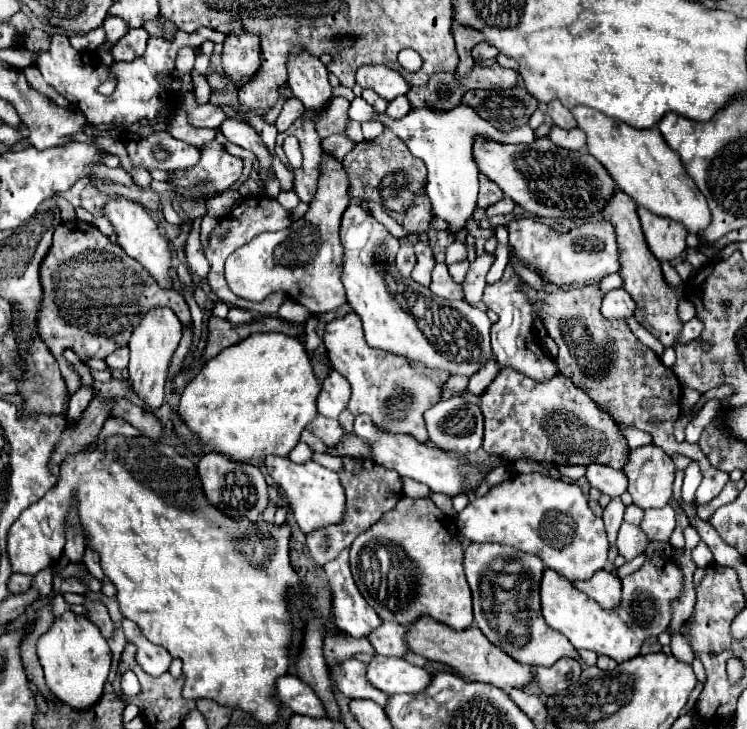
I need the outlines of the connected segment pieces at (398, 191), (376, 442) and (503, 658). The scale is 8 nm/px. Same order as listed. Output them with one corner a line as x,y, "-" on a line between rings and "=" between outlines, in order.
384,128
384,132
376,136
372,142
354,144
354,148
346,154
342,164
350,180
348,186
350,198
366,198
382,204
388,210
402,214
412,206
412,200
416,198
416,190
420,192
420,188
424,188
428,176
424,162
412,156
412,152
408,152
408,146
400,138
392,136
388,128
=
356,416
356,424
354,424
354,432
356,436
364,438
370,446
372,452
372,460
384,468
396,470
402,478
414,478
416,482
422,482
426,486
430,486
432,492
444,492
450,496
456,496
460,492
464,492
468,486
478,488
482,482
482,474
486,472
486,468
470,464
470,462
462,462
458,456
444,452
436,446
426,446
418,440
414,440
408,434
392,434
392,432
384,432
380,428
376,428
376,424
372,424
370,416
=
422,616
422,618
414,620
412,624
408,624
406,646
414,654
424,656
426,660
448,664
458,674
462,674
462,678
476,680
476,682
488,682
488,684
498,686
502,690
506,690
506,688
520,688
520,686
524,686
524,684
528,684
532,680
532,668
528,668
526,664
516,662
506,652
502,652
500,648
492,646
488,642
488,638
480,632
478,626
470,626
466,630
458,632
454,628
438,624
430,616

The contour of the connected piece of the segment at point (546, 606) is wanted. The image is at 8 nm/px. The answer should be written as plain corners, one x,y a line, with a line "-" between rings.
650,558
640,570
628,574
622,582
622,604
614,610
602,610
584,592
578,592
572,582
552,570
544,570
540,582
540,608
546,624
564,634
570,644
580,650
594,650
596,654
608,654
618,664
640,654
640,646
648,636
658,636
670,622
670,600
674,600
682,588
682,572
670,558

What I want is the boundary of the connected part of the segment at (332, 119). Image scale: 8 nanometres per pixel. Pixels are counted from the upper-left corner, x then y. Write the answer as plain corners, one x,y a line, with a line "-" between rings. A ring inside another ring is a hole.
332,98
324,110
310,112
310,120
314,122
320,138
328,138
334,132
344,132
348,122
348,106
350,102
346,98

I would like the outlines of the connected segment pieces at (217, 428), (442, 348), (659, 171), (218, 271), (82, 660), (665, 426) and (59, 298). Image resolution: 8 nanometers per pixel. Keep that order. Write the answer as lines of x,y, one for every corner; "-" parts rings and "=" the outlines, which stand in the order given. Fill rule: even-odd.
252,334
232,348
224,348
218,356
208,360
198,376
194,376
178,402
178,416
190,428
202,446
210,446
232,460
266,458
270,454
288,456
298,444
300,432
316,416
316,398
320,382
310,366
310,358
298,338
286,334
=
350,204
342,214
340,242
344,246
342,282
346,296
354,312
362,318
366,342
372,348
466,378
494,358
488,316
466,300
440,298
412,278
402,278
394,264
400,246
398,238
356,204
=
586,106
574,108
572,114
578,122
578,128
586,132
588,152
608,170
616,186
626,192
638,206
644,206
656,216
684,224
684,228
696,236
700,236
702,228
708,228
710,208
704,194
696,188
694,180
688,178
688,172
684,170
678,154
668,148
656,126
648,130
636,130
=
248,198
248,200
240,202
240,204
236,206
236,210
234,210
230,216
226,216
226,218
212,230
212,238
210,238
210,244
208,244
208,250
206,250
206,258
208,258
208,262
210,262
208,284
210,284
212,292
214,292
222,302
226,302
226,304
232,304
232,306
238,306
238,308
244,308
244,310
254,310
254,312
258,312
258,314
274,316
276,310
278,310
278,306
282,304
282,300
284,300
286,296
274,292
274,294
266,296
266,300
262,300
262,302
250,302
250,300
244,300
244,298
236,296
236,294
228,288
228,284
226,284
226,280
224,280
224,260
228,258
228,254
232,254
236,248
248,244
248,242
250,242
252,238
256,238
258,234
268,232
268,230
282,230
282,228
288,228
290,224
292,224
292,222
290,222
290,218
288,218
288,210
282,208
274,198
-
222,232
228,232
228,238
226,238
226,240
220,240
220,234
222,234
=
66,610
62,616
54,618
50,630
38,638
36,650
44,668
46,684
58,696
58,700
74,710
84,710
96,704
96,700
102,696
112,664
112,652
96,624
92,624
86,616
=
546,284
546,294
538,294
526,286
526,292
530,302
540,306
548,336
560,348
556,358
560,374
568,376
582,392
586,392
620,428
644,430
652,434
656,446
660,446
666,454
682,454
698,462
702,482
696,490
696,504
706,504
718,496
728,482
728,474
712,468
712,464
704,460
704,452
696,450
696,446
688,442
680,444
672,436
680,408
670,406
680,406
682,398
682,386
678,384
676,374
666,368
648,346
636,340
626,322
606,320
600,316
600,302
604,294
598,290
598,284
584,288
556,288
554,284
=
88,222
56,226
52,248
48,250
48,256
44,256
44,264
40,264
40,282
44,288
44,296
42,296
40,312
36,320
38,334
50,348
52,356
58,360
60,372
70,392
76,392
76,388
80,388
80,378
76,376
74,367
62,356
62,350
66,348
74,350
82,362
90,358
106,358
114,350
128,344
134,324
138,324
140,318
154,306
172,308
182,324
192,322
188,304
184,302
178,290
156,286
152,276
148,276
148,272
140,268
138,260
132,260
112,238
104,236
94,224
88,224

